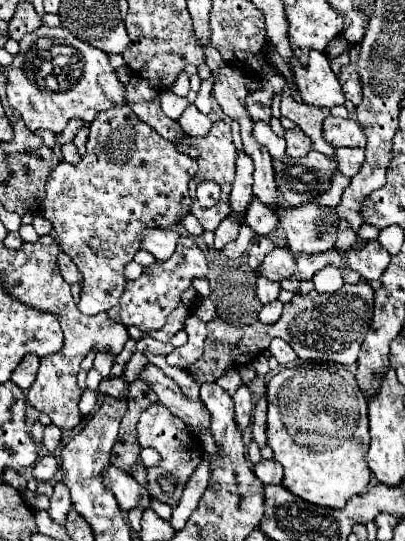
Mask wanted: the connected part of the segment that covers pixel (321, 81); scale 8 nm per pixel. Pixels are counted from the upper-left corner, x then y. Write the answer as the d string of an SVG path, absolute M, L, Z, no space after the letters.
M310 50L306 66L300 64L296 56L292 56L292 70L296 86L306 104L326 106L326 108L344 104L342 86L330 68L330 60L322 52Z

